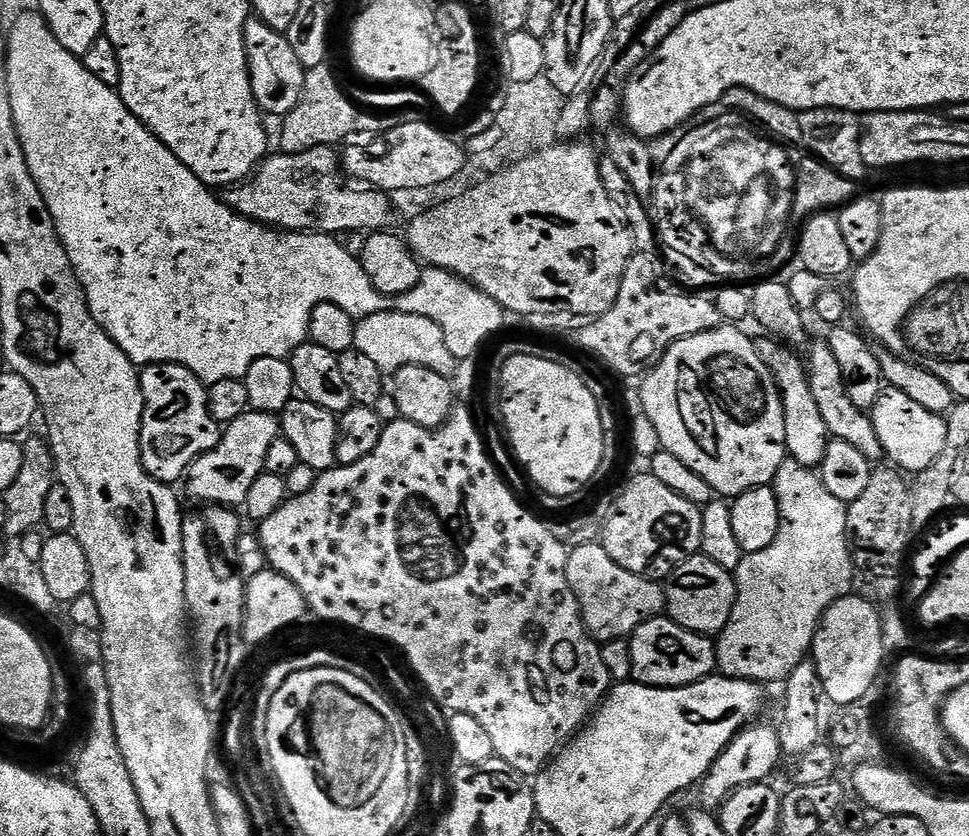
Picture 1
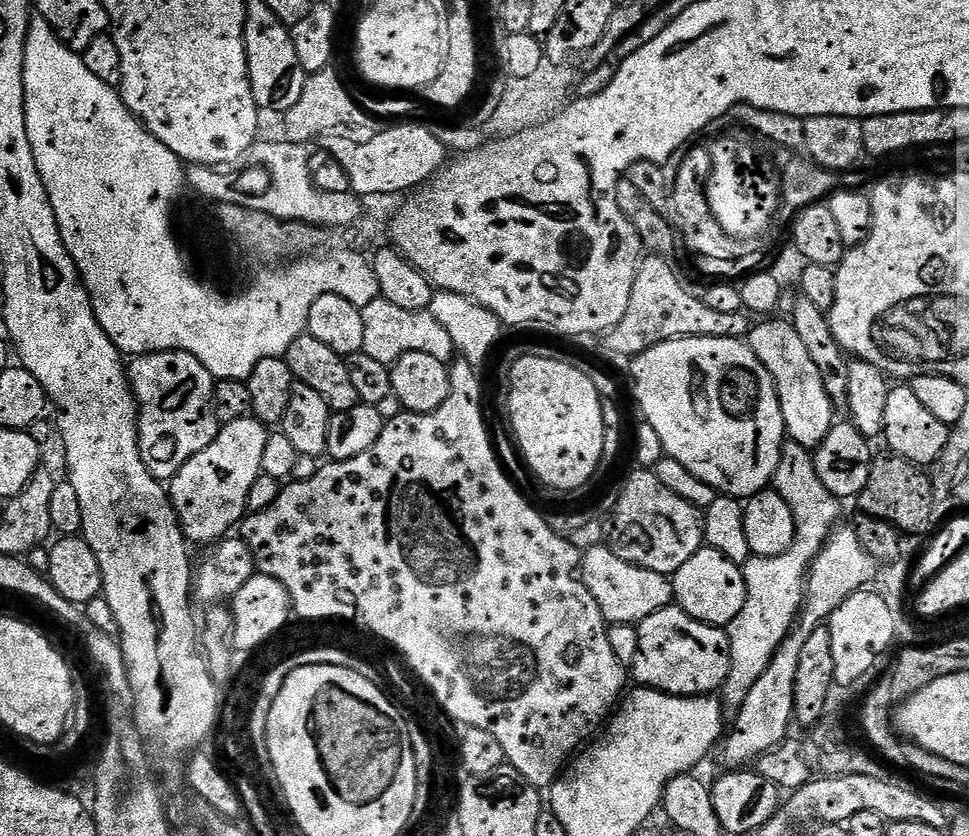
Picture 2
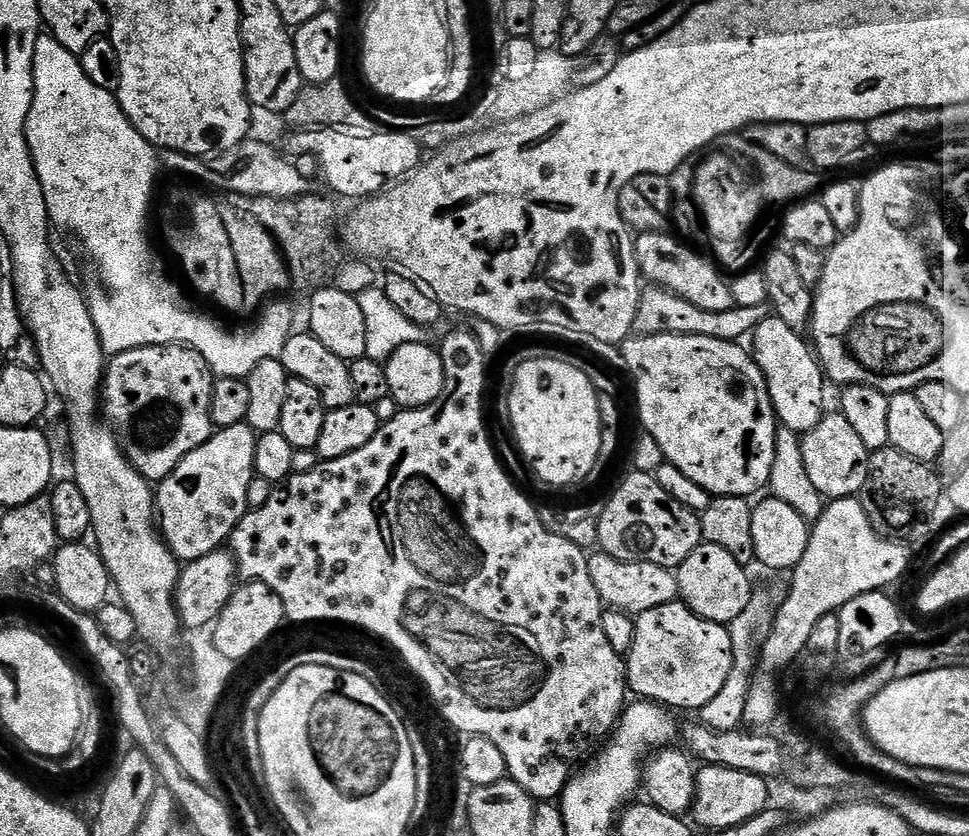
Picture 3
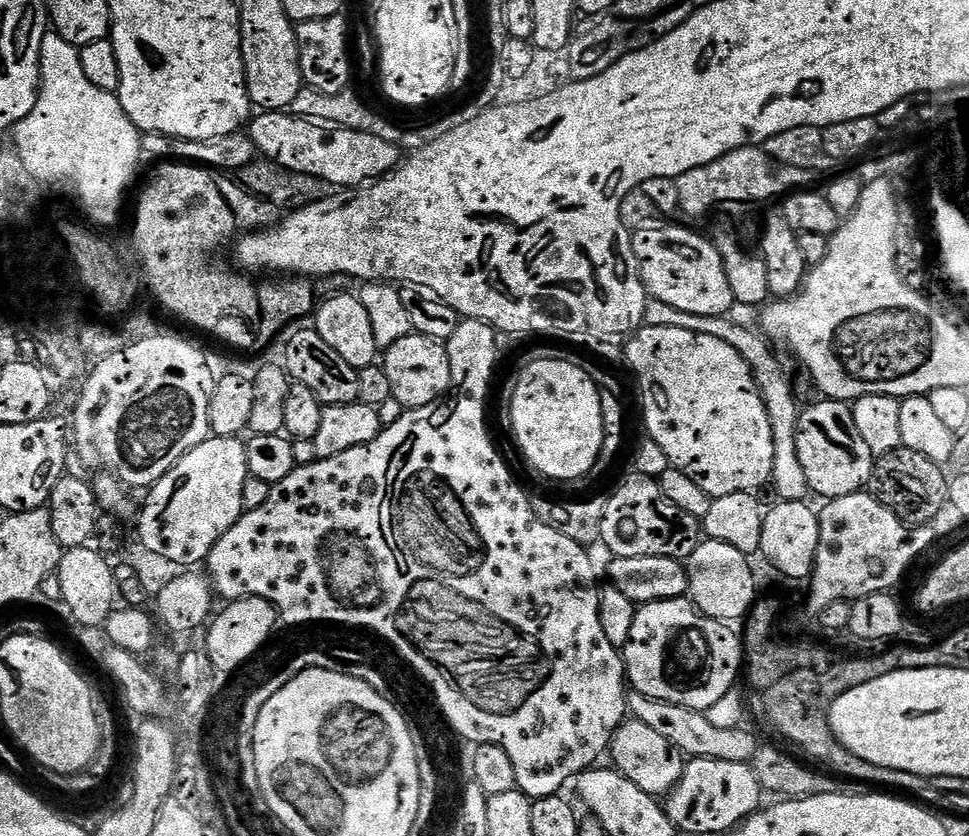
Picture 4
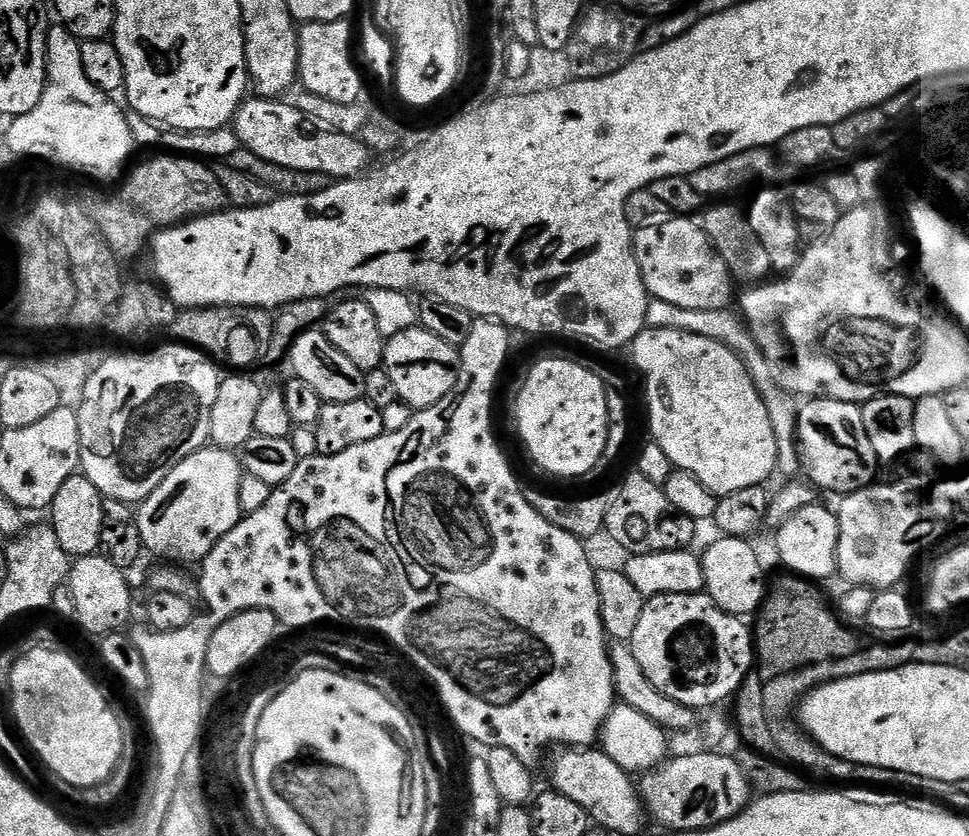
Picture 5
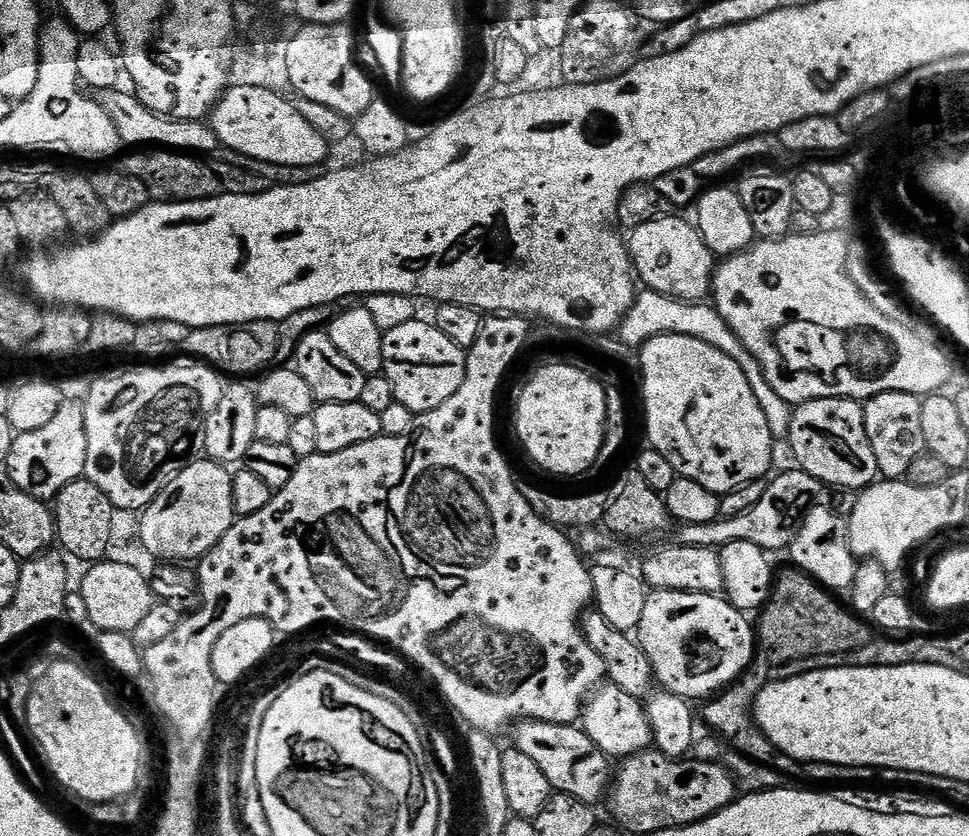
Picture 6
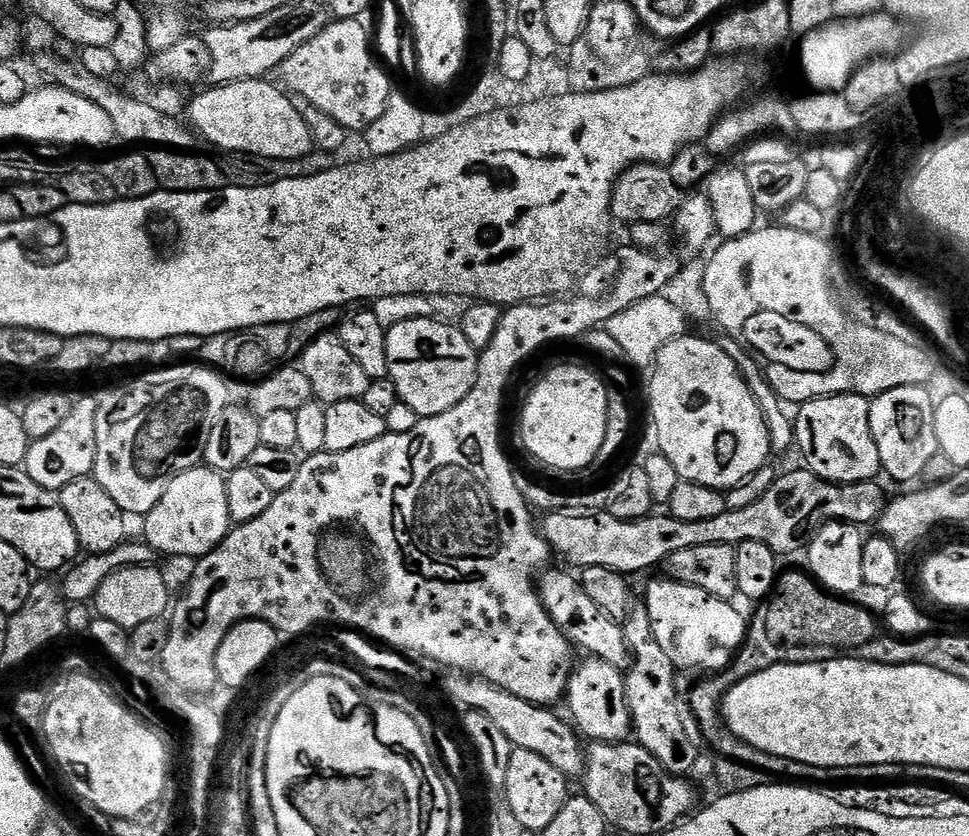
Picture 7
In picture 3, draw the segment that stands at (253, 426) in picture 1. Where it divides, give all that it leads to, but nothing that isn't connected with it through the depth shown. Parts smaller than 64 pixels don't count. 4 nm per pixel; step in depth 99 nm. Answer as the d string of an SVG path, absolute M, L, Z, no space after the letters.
M247 423L219 429L206 443L198 446L198 450L186 454L186 458L182 458L180 465L165 480L159 481L154 492L158 531L177 560L181 562L197 560L217 551L223 545L220 543L223 540L225 543L231 537L240 519L250 511L248 487L252 477L256 475L254 466L256 438L257 433L253 432Z

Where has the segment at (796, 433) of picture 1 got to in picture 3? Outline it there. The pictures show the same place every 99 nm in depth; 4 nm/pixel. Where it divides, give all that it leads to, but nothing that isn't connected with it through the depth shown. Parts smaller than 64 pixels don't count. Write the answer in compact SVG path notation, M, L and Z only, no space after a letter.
M774 314L755 328L750 354L763 372L777 421L798 436L814 429L826 414L826 377L807 339Z

